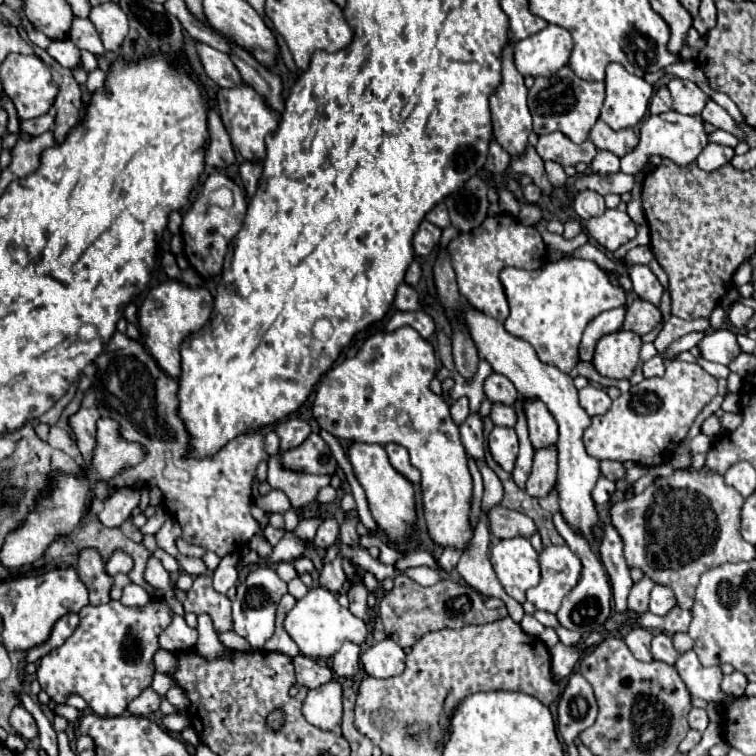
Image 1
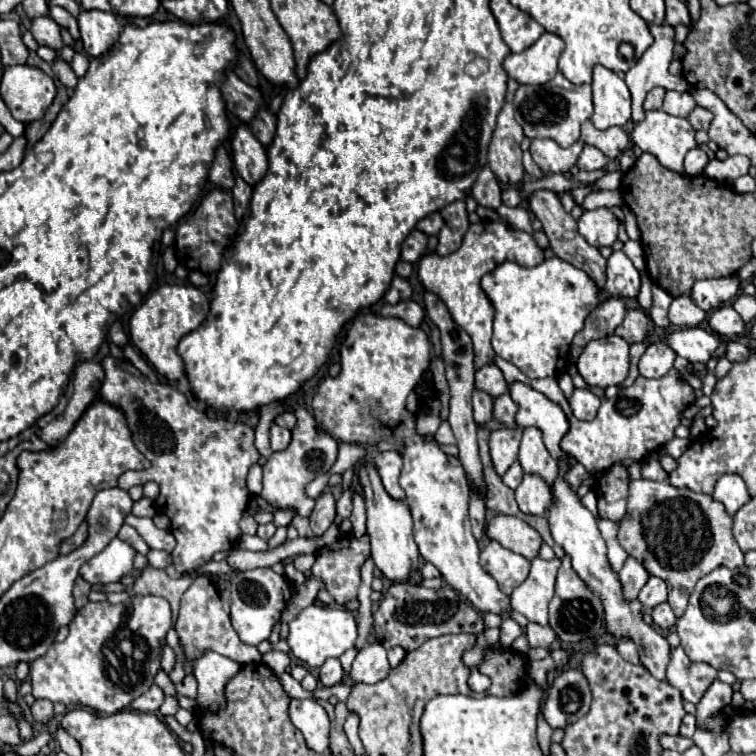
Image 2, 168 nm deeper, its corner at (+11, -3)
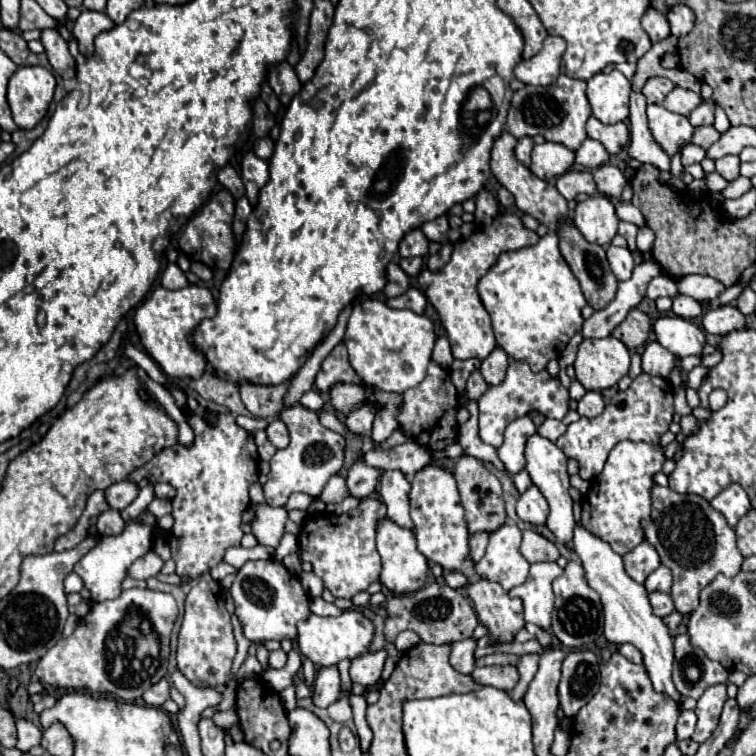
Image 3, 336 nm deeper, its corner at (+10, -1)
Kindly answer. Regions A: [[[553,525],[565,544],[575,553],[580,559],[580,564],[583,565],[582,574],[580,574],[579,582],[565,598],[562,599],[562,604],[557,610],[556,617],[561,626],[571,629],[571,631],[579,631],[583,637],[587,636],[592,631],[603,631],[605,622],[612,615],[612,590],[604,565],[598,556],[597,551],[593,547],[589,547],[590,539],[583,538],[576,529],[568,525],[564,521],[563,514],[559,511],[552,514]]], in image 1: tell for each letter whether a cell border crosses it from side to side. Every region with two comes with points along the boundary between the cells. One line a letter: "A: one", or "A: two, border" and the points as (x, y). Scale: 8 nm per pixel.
A: one

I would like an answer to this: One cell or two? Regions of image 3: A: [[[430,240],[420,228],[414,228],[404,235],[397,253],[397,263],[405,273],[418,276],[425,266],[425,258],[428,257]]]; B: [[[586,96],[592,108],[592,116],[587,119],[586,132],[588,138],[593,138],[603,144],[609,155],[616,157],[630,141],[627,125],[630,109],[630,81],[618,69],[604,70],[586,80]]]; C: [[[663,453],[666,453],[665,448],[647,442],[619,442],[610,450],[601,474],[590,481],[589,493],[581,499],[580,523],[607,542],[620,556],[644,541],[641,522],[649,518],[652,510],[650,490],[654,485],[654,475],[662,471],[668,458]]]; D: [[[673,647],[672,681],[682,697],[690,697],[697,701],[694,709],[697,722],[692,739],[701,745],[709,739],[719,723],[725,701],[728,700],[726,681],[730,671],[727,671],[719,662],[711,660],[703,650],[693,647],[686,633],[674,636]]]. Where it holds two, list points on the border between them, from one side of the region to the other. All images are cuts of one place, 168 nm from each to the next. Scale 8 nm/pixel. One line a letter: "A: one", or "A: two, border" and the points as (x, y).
A: two, border (397, 257), (422, 256), (424, 258)
B: two, border (592, 115), (605, 124), (618, 121), (626, 122)
C: one
D: two, border (725, 683), (713, 683), (698, 700)

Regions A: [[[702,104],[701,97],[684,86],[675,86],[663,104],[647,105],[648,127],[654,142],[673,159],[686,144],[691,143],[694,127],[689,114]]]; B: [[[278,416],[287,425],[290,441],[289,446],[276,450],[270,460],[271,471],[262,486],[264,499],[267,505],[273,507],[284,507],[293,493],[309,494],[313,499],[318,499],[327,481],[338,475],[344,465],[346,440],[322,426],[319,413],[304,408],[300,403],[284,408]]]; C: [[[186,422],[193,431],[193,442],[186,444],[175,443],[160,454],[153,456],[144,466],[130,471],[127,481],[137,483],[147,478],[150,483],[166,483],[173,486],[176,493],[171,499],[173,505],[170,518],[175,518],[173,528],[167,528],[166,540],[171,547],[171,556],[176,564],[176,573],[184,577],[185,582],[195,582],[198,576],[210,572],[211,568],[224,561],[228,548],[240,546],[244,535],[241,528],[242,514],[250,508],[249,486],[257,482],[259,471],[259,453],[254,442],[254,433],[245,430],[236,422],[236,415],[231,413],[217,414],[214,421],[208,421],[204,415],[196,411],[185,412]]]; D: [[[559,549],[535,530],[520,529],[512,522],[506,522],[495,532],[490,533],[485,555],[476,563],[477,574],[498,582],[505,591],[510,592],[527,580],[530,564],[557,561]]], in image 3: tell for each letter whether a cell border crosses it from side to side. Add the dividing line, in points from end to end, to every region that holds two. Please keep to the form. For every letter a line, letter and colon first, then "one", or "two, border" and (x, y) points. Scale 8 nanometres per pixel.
A: two, border (662, 105), (671, 111), (681, 113), (687, 117)
B: one
C: one
D: two, border (522, 529), (519, 550), (530, 563)

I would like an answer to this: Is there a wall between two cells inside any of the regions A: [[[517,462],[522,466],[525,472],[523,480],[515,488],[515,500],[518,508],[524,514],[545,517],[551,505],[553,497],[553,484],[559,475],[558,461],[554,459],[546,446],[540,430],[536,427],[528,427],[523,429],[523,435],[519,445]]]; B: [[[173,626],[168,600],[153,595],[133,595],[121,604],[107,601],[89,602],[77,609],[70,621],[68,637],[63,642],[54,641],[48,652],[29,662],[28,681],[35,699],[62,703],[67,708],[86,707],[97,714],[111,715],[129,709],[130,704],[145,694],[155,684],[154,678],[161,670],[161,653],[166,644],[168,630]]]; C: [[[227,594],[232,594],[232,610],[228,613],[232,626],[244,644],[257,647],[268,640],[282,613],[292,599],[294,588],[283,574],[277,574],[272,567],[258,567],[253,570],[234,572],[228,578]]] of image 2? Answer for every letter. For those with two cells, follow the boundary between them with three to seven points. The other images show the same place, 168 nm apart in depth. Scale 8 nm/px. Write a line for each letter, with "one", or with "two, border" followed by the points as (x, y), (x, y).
A: two, border (525, 474), (537, 475), (551, 489)
B: one
C: one

